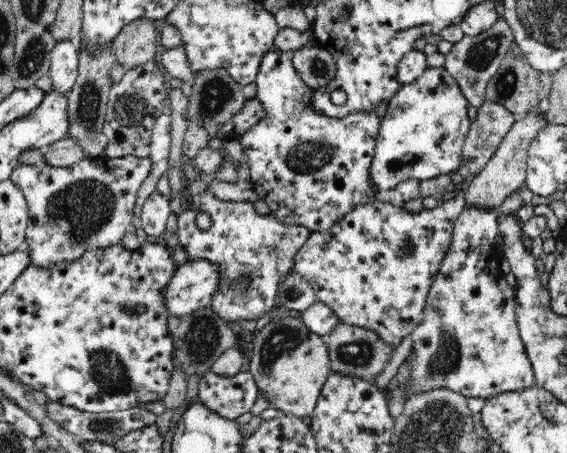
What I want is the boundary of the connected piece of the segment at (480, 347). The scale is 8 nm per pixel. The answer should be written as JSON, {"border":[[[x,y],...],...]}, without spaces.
{"border":[[[466,203],[457,217],[451,246],[431,284],[422,321],[411,332],[413,356],[407,358],[407,361],[411,361],[409,394],[445,387],[466,397],[488,399],[534,385],[532,364],[516,323],[515,290],[505,281],[505,274],[498,268],[503,258],[495,244],[500,215],[497,209],[474,207]]]}

